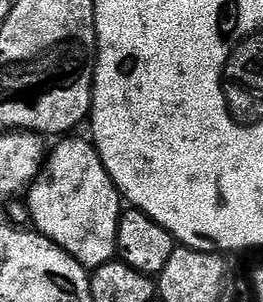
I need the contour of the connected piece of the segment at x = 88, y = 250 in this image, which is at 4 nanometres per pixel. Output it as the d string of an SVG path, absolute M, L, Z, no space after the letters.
M69 135L47 153L45 168L27 190L32 228L92 271L117 257L117 232L123 198L92 140Z

